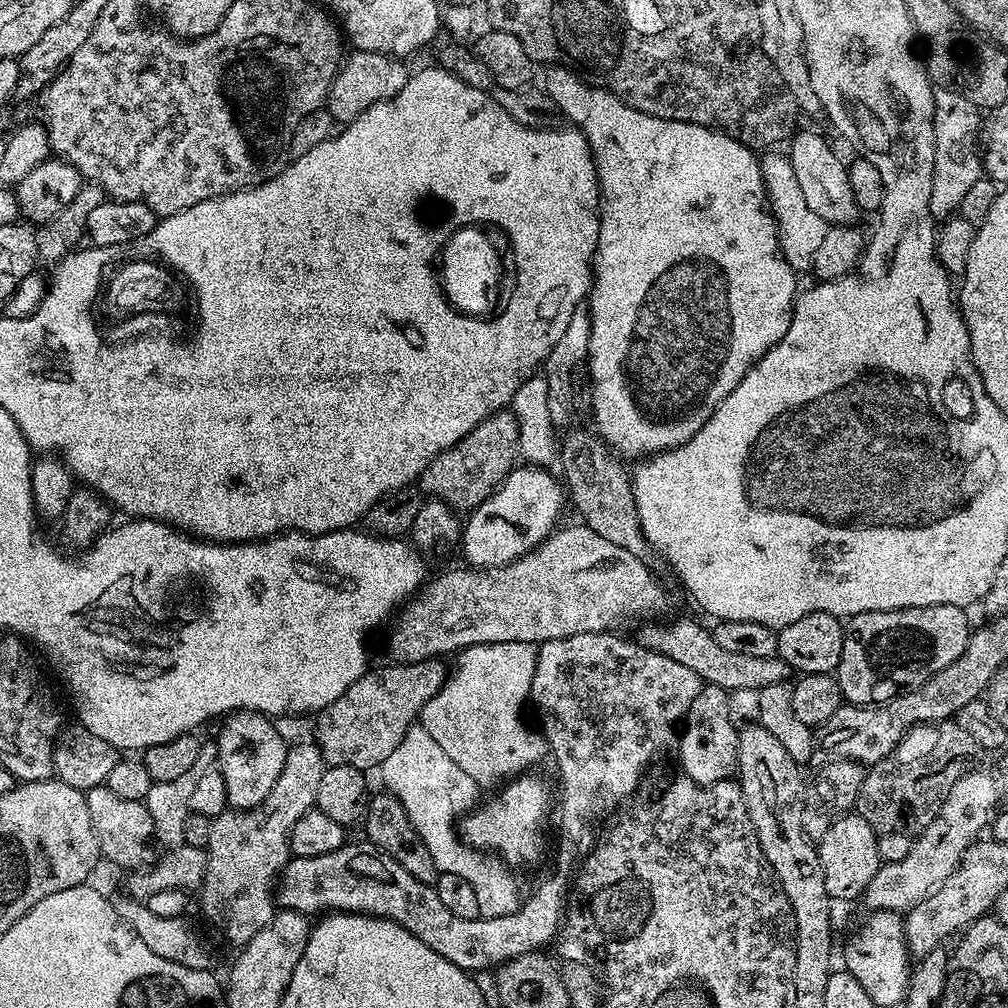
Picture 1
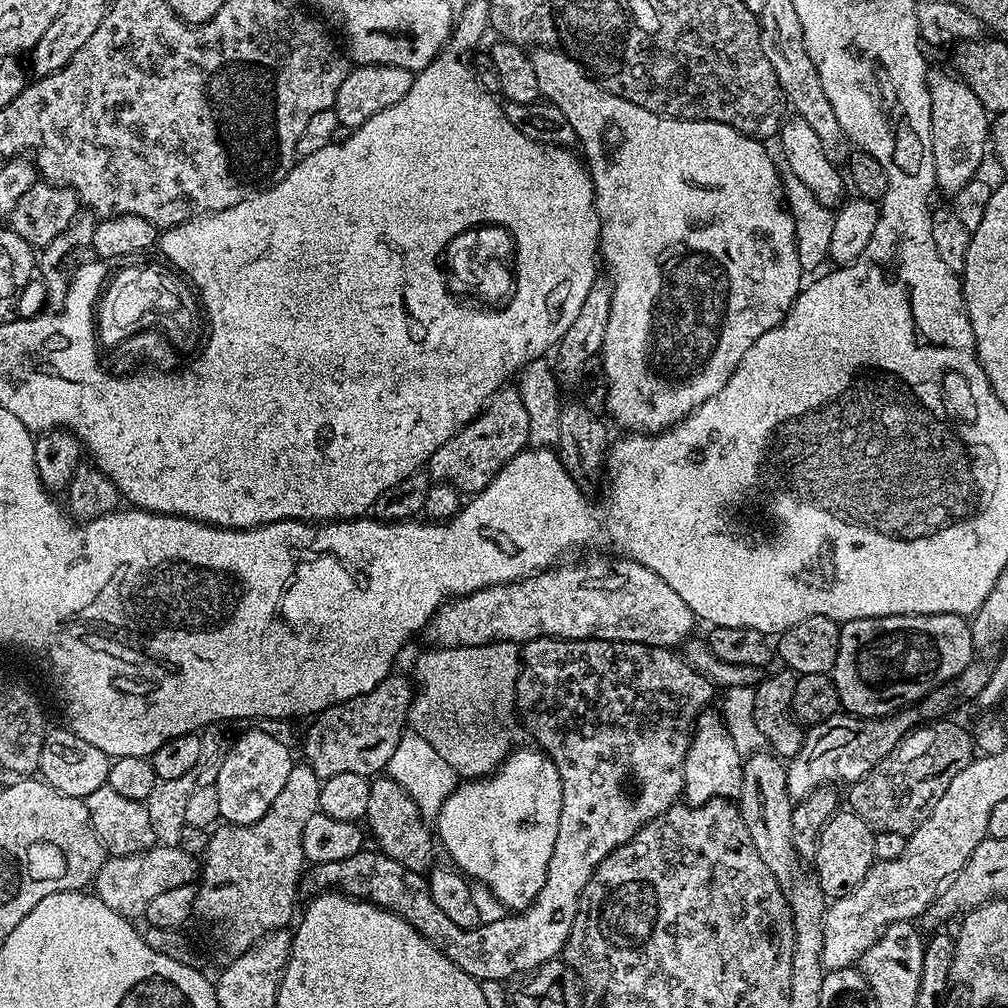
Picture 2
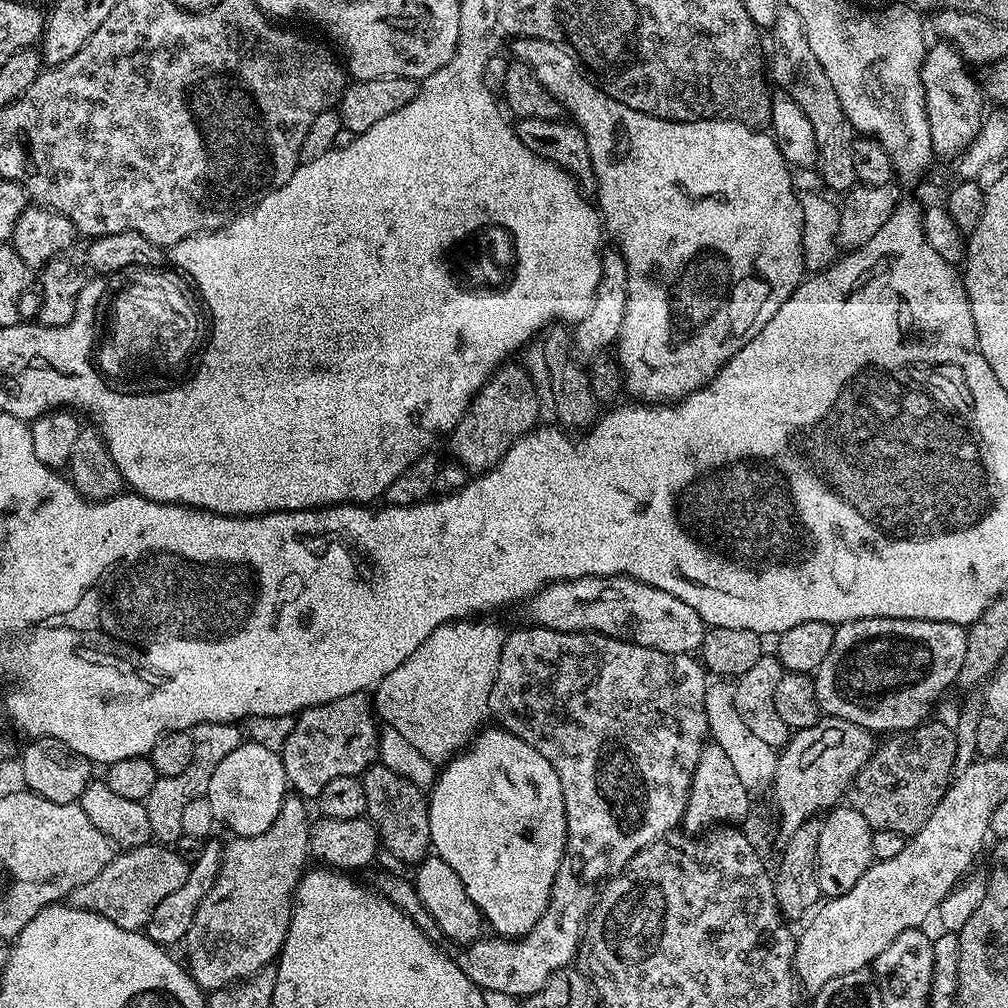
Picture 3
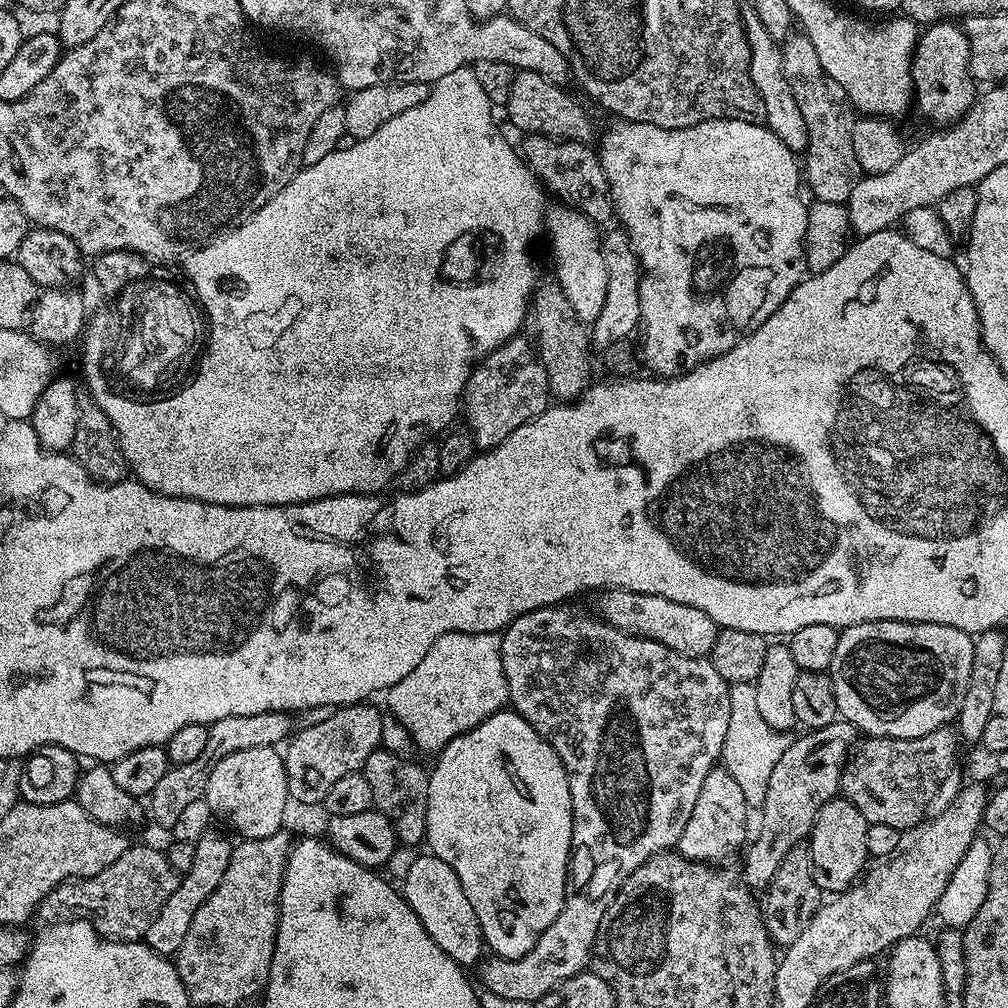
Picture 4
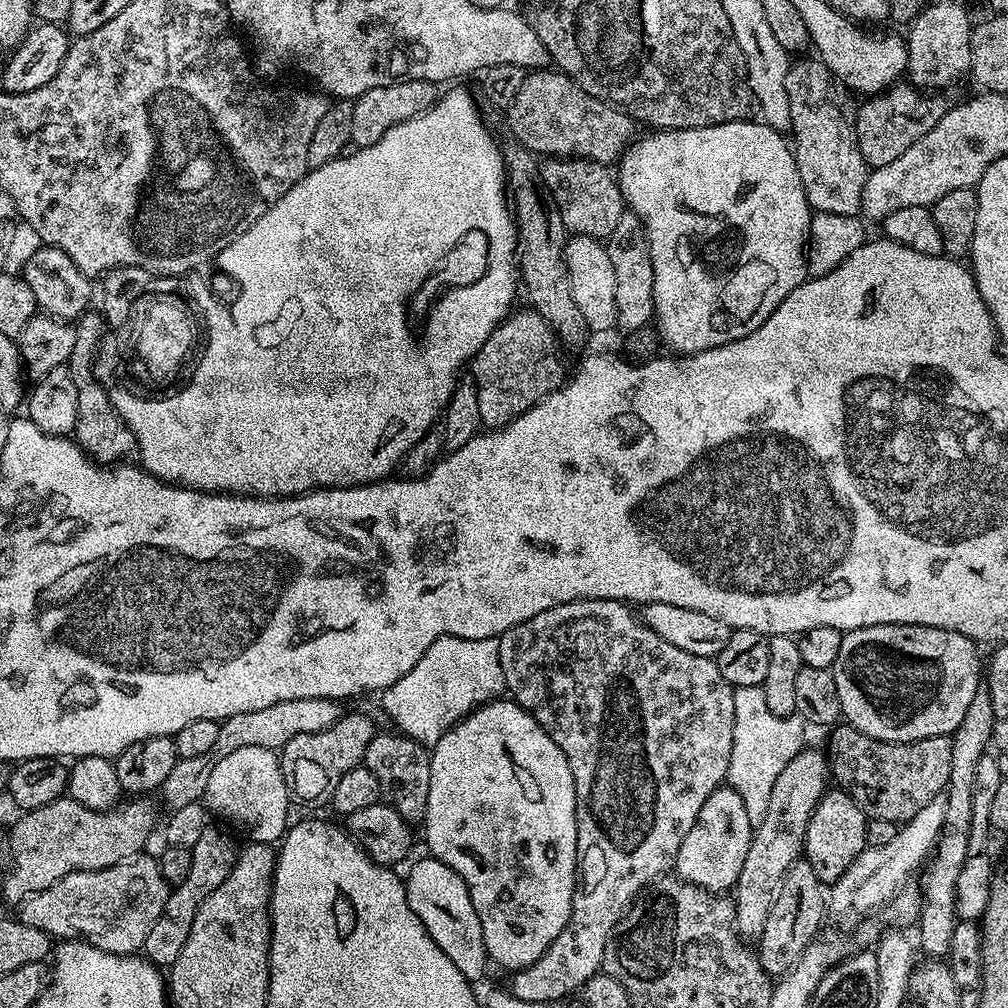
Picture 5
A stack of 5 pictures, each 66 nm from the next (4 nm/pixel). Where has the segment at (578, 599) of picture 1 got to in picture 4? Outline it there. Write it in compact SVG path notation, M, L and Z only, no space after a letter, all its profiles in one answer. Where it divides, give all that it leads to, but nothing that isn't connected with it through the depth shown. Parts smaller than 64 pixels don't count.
M609 588L601 591L599 596L599 615L610 626L621 628L631 636L662 642L662 646L670 646L670 650L678 650L678 654L704 658L711 653L718 625L712 621L710 614L702 614L702 610L686 606L682 602L674 602L670 598L627 592L625 588Z

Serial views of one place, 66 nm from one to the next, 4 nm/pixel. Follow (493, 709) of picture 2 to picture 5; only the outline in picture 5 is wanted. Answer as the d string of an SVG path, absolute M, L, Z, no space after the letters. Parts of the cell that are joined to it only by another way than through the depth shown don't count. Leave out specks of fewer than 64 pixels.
M439 636L414 662L414 670L406 670L398 682L379 693L378 704L392 719L395 731L434 746L459 720L505 692L499 639Z

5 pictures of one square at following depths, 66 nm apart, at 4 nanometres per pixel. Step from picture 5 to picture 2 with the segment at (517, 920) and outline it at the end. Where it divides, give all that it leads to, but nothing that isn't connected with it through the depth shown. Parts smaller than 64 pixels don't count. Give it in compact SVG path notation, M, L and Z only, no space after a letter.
M532 748L509 752L500 767L487 776L457 783L434 818L439 847L441 844L448 851L453 860L449 861L465 877L489 888L508 910L529 908L532 900L538 898L538 890L542 890L546 882L546 870L550 866L550 854L554 854L554 838L558 838L558 822L562 814L562 782L558 770L543 751Z

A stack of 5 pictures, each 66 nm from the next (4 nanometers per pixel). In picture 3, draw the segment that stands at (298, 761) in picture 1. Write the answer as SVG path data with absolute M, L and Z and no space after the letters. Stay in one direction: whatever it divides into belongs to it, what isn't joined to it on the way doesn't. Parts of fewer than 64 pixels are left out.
M286 795L281 802L280 813L268 830L252 837L236 836L230 839L232 841L228 845L223 845L218 876L214 878L214 884L210 886L206 898L202 898L202 906L198 906L198 914L194 914L194 922L186 937L186 967L200 988L215 990L239 984L269 967L279 957L292 921L292 896L300 885L301 875L306 868L304 863L310 860L310 819L308 820L308 808L303 803L307 804L299 795Z

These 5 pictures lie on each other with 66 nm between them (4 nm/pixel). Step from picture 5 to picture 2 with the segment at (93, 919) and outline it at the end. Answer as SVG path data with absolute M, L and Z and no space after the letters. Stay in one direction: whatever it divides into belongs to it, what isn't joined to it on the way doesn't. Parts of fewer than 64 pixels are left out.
M161 844L147 848L144 852L135 852L129 856L112 856L105 859L104 865L100 867L100 873L95 878L94 892L102 902L106 902L106 906L110 906L110 910L129 918L140 918L143 917L146 906L157 894L163 894L166 890L174 890L174 886L186 886L193 883L197 876L197 857L186 854L186 850L182 850L179 846Z

